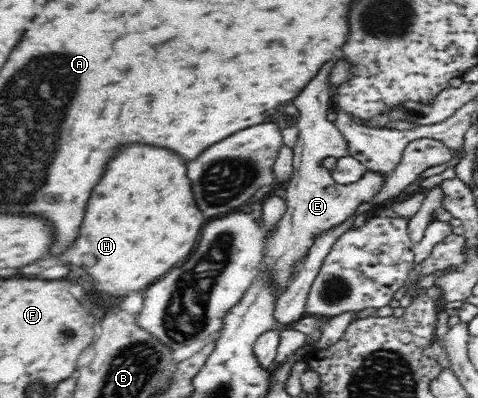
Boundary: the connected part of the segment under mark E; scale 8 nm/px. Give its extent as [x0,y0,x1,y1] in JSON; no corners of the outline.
[263,60,388,294]

